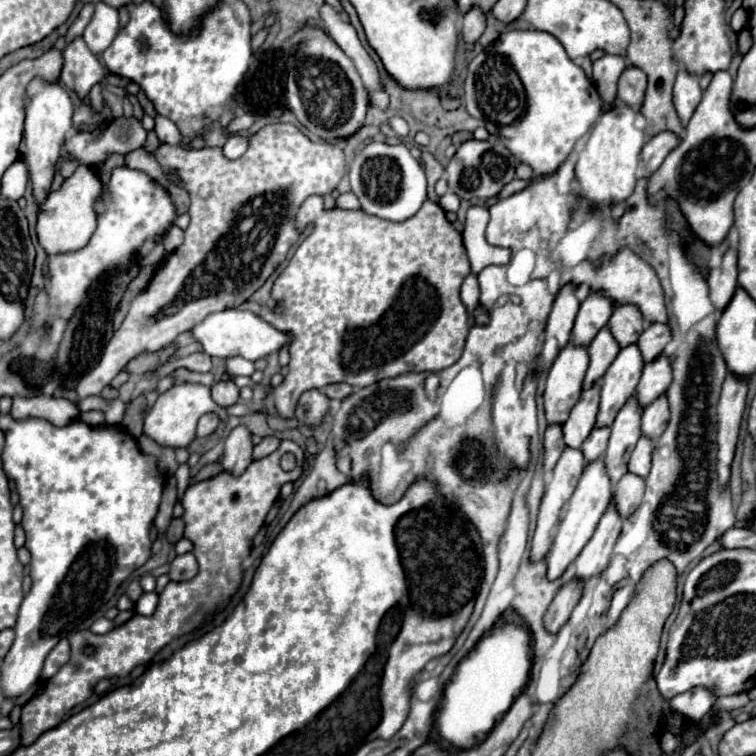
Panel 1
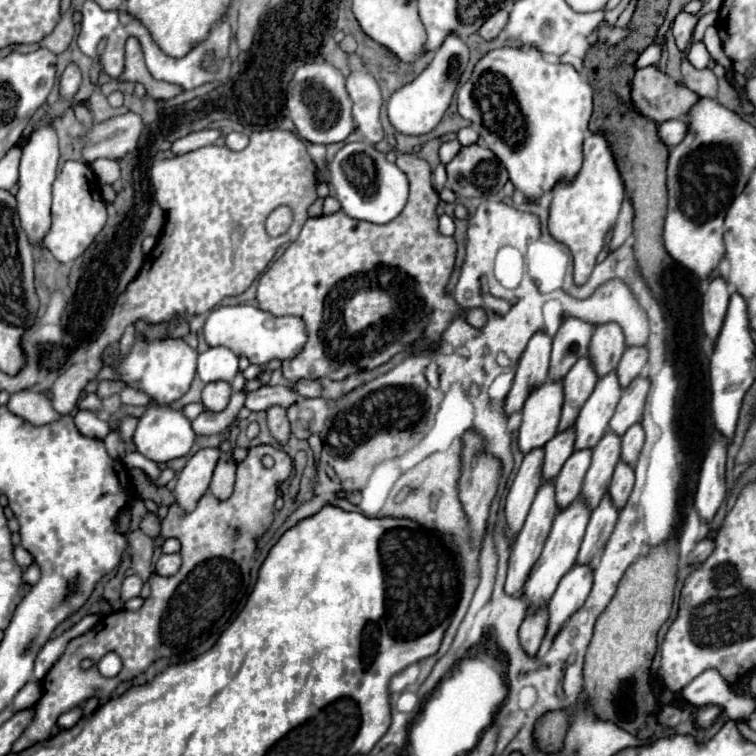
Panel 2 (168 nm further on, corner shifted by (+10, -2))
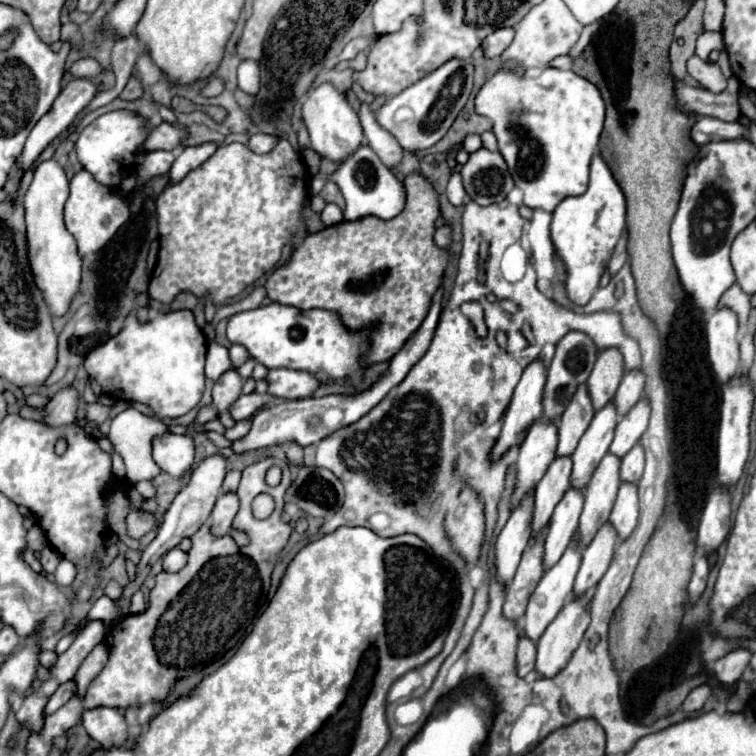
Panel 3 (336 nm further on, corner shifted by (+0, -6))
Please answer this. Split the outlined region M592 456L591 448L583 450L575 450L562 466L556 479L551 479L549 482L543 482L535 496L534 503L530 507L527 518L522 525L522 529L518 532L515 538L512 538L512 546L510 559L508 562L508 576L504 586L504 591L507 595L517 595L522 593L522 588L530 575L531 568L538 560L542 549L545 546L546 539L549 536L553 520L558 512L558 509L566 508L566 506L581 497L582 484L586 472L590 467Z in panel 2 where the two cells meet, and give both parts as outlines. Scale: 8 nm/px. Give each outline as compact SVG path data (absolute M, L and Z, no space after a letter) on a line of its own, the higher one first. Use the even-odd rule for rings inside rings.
M591 448L575 450L562 466L555 479L555 503L558 503L559 509L566 508L581 497L582 484L590 467L591 456Z
M555 479L543 482L535 496L534 503L530 507L522 529L520 529L515 538L512 538L513 545L511 546L508 562L508 576L506 577L504 586L504 591L506 591L507 595L522 593L522 588L526 579L528 579L528 575L530 575L531 568L534 566L536 560L538 560L540 553L542 553L558 509L558 503L555 503Z

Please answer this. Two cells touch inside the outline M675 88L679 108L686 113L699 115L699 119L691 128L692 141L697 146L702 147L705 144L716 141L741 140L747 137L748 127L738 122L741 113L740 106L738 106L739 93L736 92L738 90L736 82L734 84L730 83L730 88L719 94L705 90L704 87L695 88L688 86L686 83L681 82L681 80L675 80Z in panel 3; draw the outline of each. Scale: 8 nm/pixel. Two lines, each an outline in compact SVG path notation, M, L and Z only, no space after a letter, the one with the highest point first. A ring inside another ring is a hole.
M675 80L675 88L679 108L686 113L694 113L699 117L711 116L724 122L738 121L741 115L736 82L730 83L730 88L719 94L705 90L704 87L688 86L681 80Z
M701 116L691 128L692 141L697 146L716 141L741 140L746 138L749 129L740 122L724 122L711 116Z

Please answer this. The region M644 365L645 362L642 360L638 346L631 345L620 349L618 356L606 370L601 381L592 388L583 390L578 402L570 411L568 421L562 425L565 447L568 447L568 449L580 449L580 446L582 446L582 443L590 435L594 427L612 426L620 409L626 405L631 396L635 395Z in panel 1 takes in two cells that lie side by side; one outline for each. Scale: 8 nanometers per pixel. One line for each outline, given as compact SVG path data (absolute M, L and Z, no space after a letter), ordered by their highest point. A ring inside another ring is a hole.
M638 346L620 349L618 356L602 376L595 428L611 427L620 409L635 395L645 362Z
M600 383L588 390L583 390L576 402L568 421L562 425L565 447L580 449L584 440L590 435L596 423L600 400Z

